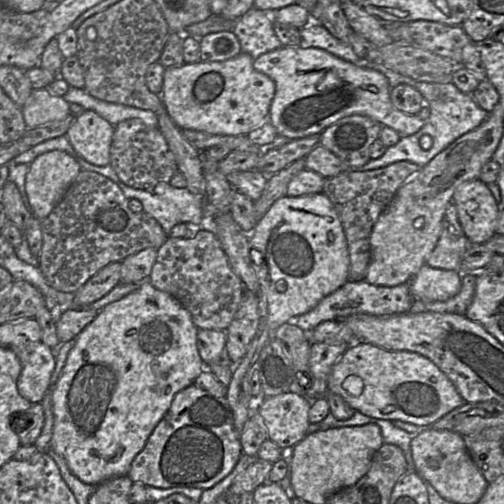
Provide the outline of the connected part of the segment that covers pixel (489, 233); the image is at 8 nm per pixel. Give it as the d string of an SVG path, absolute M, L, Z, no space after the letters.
M480 179L459 185L452 202L470 244L484 244L496 234L496 222L502 206L496 203L488 186Z

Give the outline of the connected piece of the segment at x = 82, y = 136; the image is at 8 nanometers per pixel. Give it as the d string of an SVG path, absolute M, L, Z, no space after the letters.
M84 110L73 116L74 121L65 134L73 149L93 165L109 165L114 126L94 111Z

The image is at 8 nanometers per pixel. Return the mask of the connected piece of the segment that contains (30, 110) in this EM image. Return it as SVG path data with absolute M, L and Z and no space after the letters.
M46 88L32 90L23 105L22 116L27 129L43 126L47 123L58 122L70 115L70 103L61 96L49 93Z

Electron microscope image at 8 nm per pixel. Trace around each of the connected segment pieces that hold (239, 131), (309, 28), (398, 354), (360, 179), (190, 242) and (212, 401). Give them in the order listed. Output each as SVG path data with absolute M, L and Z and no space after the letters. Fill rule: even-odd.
M246 53L223 62L197 62L181 67L166 68L160 98L165 110L180 129L195 130L213 135L247 136L269 120L271 102L275 95L274 81L254 69L254 59Z
M310 21L300 29L302 48L319 48L329 52L335 57L344 61L356 64L358 57L349 43L342 42L335 38L325 27L317 22Z
M361 341L349 346L334 364L328 379L328 392L342 397L355 412L377 419L400 420L416 426L432 424L466 403L446 374L427 357L415 352L391 351ZM349 376L357 376L362 380L363 392L359 396L353 396L346 390L345 381Z
M399 161L386 167L363 171L348 169L325 180L322 193L334 205L346 236L350 266L349 281L363 281L371 261L370 236L381 213L390 205L400 187L412 178L421 167Z
M200 230L192 239L169 237L157 251L149 281L156 289L175 297L190 313L193 324L198 329L226 331L239 308L245 290L241 279L232 270L220 241L210 230Z
M193 384L175 395L168 412L153 430L143 450L133 460L128 475L134 483L156 488L194 487L206 490L225 478L242 454L240 433L235 428L233 412L226 396L214 395Z

